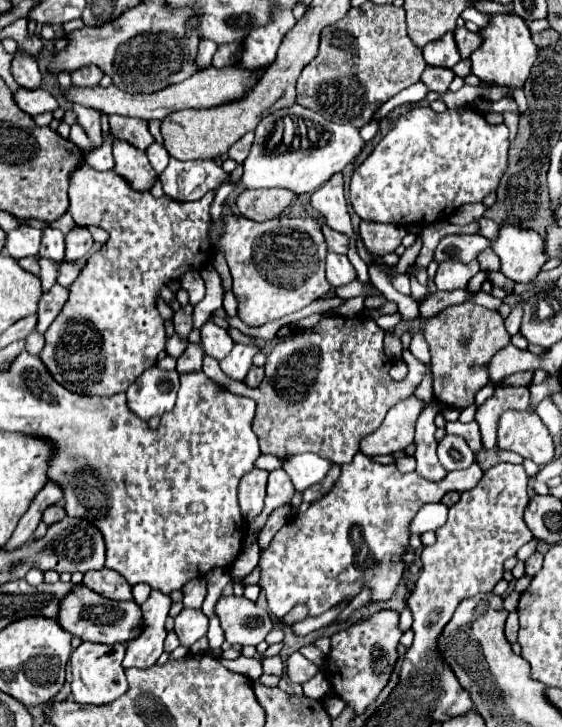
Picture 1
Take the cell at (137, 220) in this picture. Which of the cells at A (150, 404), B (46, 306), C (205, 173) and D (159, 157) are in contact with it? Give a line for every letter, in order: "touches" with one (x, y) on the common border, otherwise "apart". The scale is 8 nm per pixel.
A: touches (140, 374)
B: touches (59, 312)
C: touches (187, 200)
D: apart

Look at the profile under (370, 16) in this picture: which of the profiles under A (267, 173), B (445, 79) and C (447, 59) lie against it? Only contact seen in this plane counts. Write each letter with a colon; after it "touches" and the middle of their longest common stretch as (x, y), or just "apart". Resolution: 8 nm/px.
A: touches (324, 117)
B: touches (422, 71)
C: touches (422, 57)

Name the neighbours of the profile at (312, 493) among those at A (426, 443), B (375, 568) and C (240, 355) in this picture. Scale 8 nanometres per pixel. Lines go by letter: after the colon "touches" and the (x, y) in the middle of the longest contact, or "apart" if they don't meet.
A: apart
B: touches (331, 488)
C: apart

